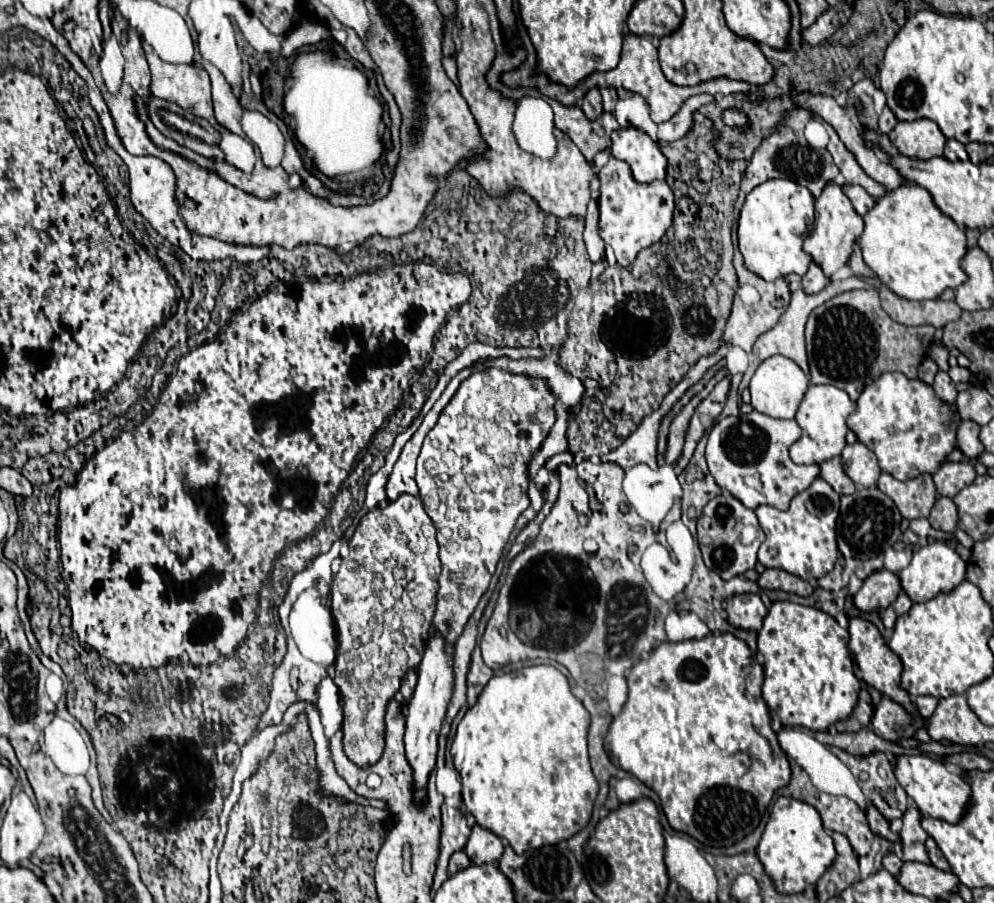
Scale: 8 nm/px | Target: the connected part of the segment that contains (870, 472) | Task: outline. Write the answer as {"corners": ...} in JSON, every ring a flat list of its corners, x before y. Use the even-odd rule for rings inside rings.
{"corners":[[854,442,846,446,840,454,842,470,844,474,858,486,858,488,870,488,876,486,880,468,874,452,866,448,862,442]]}

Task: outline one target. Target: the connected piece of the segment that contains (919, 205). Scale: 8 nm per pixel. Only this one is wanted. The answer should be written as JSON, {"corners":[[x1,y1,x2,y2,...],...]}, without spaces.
{"corners":[[916,184,886,192,864,216,866,228,860,236,864,262,876,276,898,296,908,300,930,300,946,288,966,282,960,258,966,254,966,236,938,206,930,200,930,192]]}

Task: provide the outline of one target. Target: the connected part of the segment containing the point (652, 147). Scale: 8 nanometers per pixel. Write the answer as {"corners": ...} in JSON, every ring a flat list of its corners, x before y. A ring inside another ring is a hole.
{"corners":[[620,128,612,132,610,152,614,158,626,162,632,170,634,180,650,184,666,178,668,160,662,154,658,142,636,128]]}

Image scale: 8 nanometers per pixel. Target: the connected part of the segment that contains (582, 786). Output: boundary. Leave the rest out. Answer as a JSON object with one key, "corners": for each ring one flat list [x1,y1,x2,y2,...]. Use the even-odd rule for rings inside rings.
{"corners":[[538,664,492,676,480,692,476,704,468,708,456,728,452,742,454,766,462,778,462,808,472,814,482,828,508,840,514,852,542,848,568,840,580,832,592,814,598,782,588,760,586,734,590,714,570,692,566,676,554,666]]}

